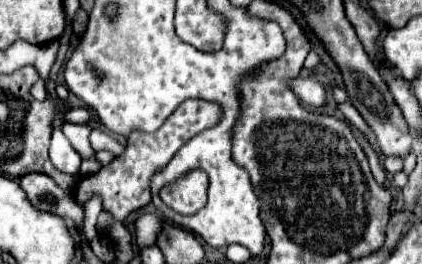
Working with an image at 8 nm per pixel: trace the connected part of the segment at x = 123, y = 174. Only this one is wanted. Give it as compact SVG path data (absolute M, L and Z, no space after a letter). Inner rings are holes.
M189 99L179 105L179 109L167 119L167 125L163 125L157 133L145 133L145 131L131 131L127 135L125 151L117 155L109 165L101 167L99 173L81 177L83 183L79 183L79 191L75 191L77 203L85 203L93 195L101 195L103 209L109 211L115 219L125 219L131 211L137 211L139 207L147 205L151 201L151 179L167 167L175 151L197 131L203 131L207 127L213 127L219 121L219 105L207 103L201 99Z

